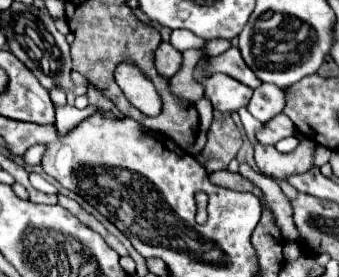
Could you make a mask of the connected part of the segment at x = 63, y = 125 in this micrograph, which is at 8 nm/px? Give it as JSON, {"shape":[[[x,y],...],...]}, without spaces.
{"shape":[[[66,104],[66,106],[56,106],[56,128],[58,128],[62,134],[66,134],[66,132],[70,132],[76,124],[80,124],[84,118],[88,118],[92,112],[100,112],[100,114],[104,114],[104,116],[114,118],[114,114],[102,112],[102,110],[94,108],[94,106],[86,106],[84,110],[78,110],[78,108]]]}

